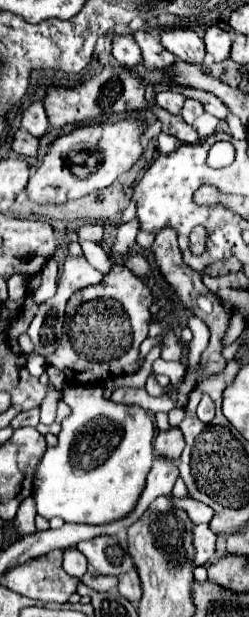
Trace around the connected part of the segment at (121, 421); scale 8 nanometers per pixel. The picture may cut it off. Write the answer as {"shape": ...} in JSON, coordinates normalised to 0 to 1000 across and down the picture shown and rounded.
{"shape":[[[269,624],[253,630],[253,650],[285,660],[285,673],[245,689],[237,721],[181,731],[141,767],[133,806],[149,812],[149,831],[181,841],[245,838],[269,848],[341,851],[422,851],[510,838],[582,793],[582,776],[614,747],[622,692],[606,673],[566,660],[478,656],[422,647],[398,624]]]}

